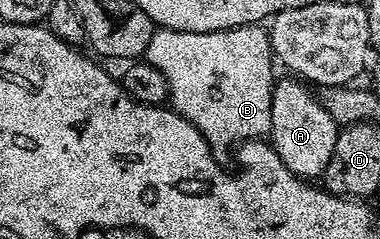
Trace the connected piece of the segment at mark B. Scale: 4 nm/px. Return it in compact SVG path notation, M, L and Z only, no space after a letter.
M156 28L142 54L162 72L171 105L198 127L209 146L219 148L265 137L272 127L274 72L234 74L234 70L216 70L208 48L212 46L208 46L204 33Z

